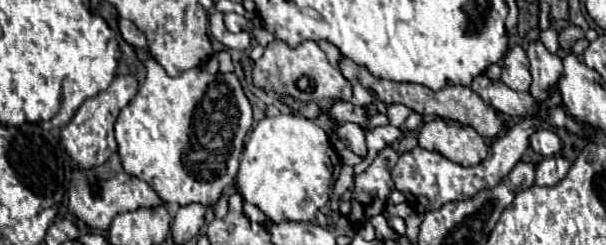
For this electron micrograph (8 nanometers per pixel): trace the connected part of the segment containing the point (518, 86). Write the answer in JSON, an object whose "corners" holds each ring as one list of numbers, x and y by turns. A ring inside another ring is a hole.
{"corners":[[513,47,507,51,503,59,503,77,501,81,515,89,515,91,529,91,531,87,531,73,529,73,529,59,523,47]]}

